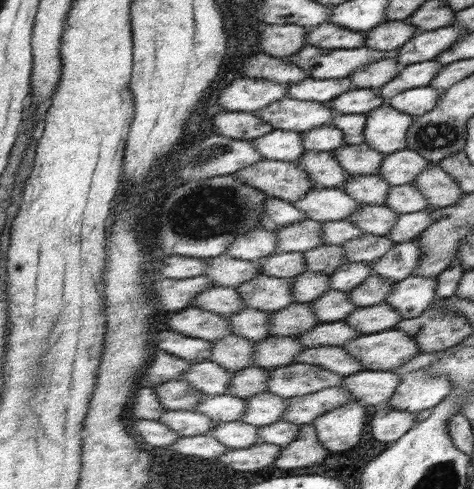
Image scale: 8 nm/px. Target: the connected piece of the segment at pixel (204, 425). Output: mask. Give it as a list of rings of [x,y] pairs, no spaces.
[[[167,410],[159,422],[167,425],[175,434],[183,436],[207,435],[218,422],[199,412],[185,410]]]

